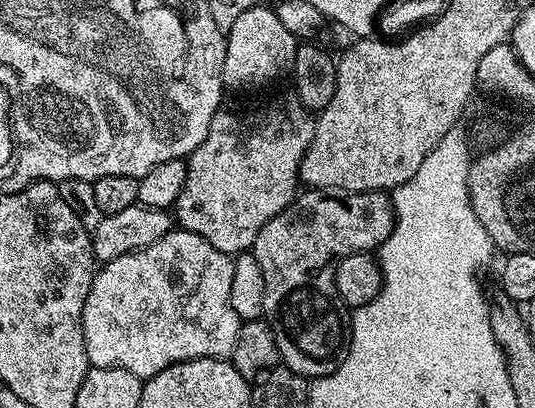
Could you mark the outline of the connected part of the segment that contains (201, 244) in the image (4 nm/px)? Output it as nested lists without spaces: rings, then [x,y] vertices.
[[[173,229],[166,233],[166,237],[154,241],[154,245],[146,245],[134,253],[126,253],[114,261],[103,264],[97,270],[94,281],[90,285],[90,293],[86,297],[84,308],[80,314],[89,364],[94,367],[130,369],[130,373],[134,373],[143,381],[162,373],[162,369],[166,369],[170,365],[185,363],[188,359],[223,359],[231,356],[234,341],[238,337],[238,329],[242,322],[238,313],[234,313],[234,305],[230,305],[230,284],[234,281],[232,261],[233,256],[214,249],[214,245],[210,245],[210,241],[206,241],[206,237],[198,237],[198,233],[190,233],[183,229]]]

